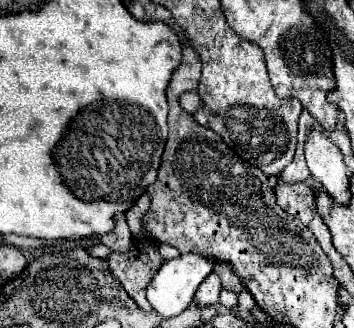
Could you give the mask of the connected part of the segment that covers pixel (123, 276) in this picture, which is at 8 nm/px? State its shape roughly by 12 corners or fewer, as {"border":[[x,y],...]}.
{"border":[[112,252],[112,274],[144,312],[152,312],[146,286],[162,266],[156,256]]}

